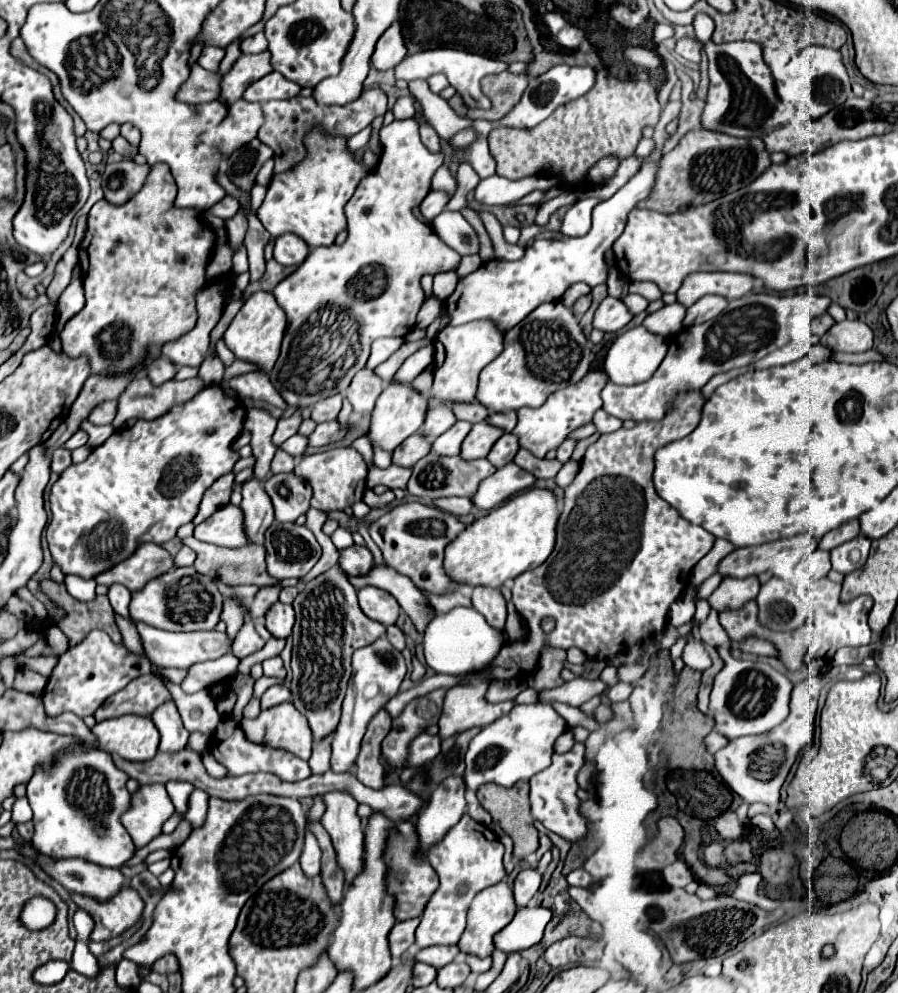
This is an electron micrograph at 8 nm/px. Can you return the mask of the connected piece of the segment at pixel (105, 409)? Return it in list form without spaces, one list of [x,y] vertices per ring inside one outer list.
[[[105,401],[93,409],[93,415],[89,415],[89,421],[93,425],[111,425],[117,415],[117,401]]]

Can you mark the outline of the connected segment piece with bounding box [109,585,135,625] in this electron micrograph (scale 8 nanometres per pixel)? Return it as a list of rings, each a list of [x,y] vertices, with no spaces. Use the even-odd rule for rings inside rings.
[[[123,585],[109,587],[109,601],[111,601],[111,607],[117,615],[121,615],[123,619],[127,619],[135,625],[135,619],[129,615],[129,603],[131,603],[131,591],[129,589],[125,589]]]

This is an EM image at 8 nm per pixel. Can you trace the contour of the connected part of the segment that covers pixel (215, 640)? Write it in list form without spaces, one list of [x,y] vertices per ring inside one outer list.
[[[137,623],[137,631],[143,639],[145,653],[149,661],[155,667],[179,667],[179,669],[189,669],[195,663],[203,663],[209,659],[219,659],[231,651],[231,639],[227,633],[219,631],[193,631],[193,633],[173,633],[173,631],[163,631],[155,629],[145,623]]]

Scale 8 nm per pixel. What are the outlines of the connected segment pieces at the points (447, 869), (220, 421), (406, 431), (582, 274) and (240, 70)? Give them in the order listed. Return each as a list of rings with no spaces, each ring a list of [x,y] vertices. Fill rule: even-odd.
[[[465,813],[461,821],[445,835],[445,839],[427,853],[427,859],[437,871],[441,885],[437,893],[433,893],[421,917],[415,933],[415,945],[421,949],[431,945],[455,945],[465,931],[465,917],[473,897],[485,887],[491,887],[505,877],[503,845],[489,827],[477,823]]]
[[[205,387],[197,397],[195,401],[189,401],[185,405],[179,405],[177,409],[171,409],[165,417],[159,417],[157,421],[137,421],[133,427],[129,429],[119,429],[115,431],[103,445],[95,447],[89,455],[87,461],[79,463],[79,465],[71,465],[65,473],[61,473],[61,477],[53,483],[51,487],[51,495],[49,495],[49,503],[51,503],[51,513],[53,513],[53,519],[47,527],[47,543],[49,543],[49,551],[53,555],[53,561],[55,565],[61,567],[63,575],[77,575],[81,579],[95,579],[97,575],[113,569],[115,565],[119,565],[121,561],[129,559],[137,547],[141,543],[157,543],[157,545],[163,545],[167,541],[171,541],[175,535],[177,535],[177,529],[185,523],[189,523],[195,515],[197,515],[197,507],[201,503],[201,497],[203,493],[225,473],[229,473],[235,465],[235,461],[239,459],[239,453],[233,451],[233,441],[239,437],[241,429],[243,429],[243,417],[245,417],[247,409],[243,405],[243,401],[237,401],[233,397],[225,397],[223,389],[221,387]]]
[[[393,381],[389,383],[383,393],[377,399],[377,405],[373,409],[373,417],[371,417],[371,431],[369,431],[369,439],[373,445],[379,445],[387,451],[393,451],[397,445],[401,445],[409,435],[417,433],[425,421],[425,413],[427,413],[427,397],[419,391],[415,391],[409,383],[399,383]]]
[[[645,159],[641,169],[607,201],[601,201],[603,215],[595,215],[595,223],[591,231],[583,237],[567,237],[561,235],[557,239],[535,239],[519,261],[499,261],[491,259],[483,263],[477,271],[459,279],[457,289],[445,301],[445,309],[449,315],[449,325],[463,325],[477,319],[491,319],[495,327],[505,333],[519,321],[523,321],[533,309],[547,301],[559,301],[571,283],[587,283],[595,287],[605,283],[607,267],[603,263],[605,251],[611,249],[613,241],[623,233],[625,221],[631,209],[637,207],[639,201],[647,199],[659,171],[659,161]]]
[[[263,51],[257,55],[241,55],[235,61],[235,65],[231,67],[231,71],[223,75],[219,101],[225,105],[231,105],[233,101],[243,97],[245,89],[253,81],[265,77],[271,71],[273,71],[273,65],[271,65],[271,53],[269,51]]]

